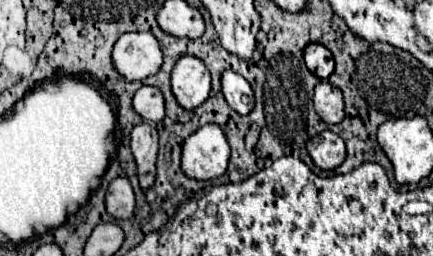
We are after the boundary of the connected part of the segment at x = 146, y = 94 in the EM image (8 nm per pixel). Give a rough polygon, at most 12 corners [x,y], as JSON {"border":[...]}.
{"border":[[142,85],[134,109],[146,121],[160,123],[166,115],[164,93]]}

